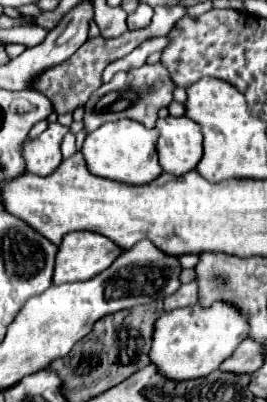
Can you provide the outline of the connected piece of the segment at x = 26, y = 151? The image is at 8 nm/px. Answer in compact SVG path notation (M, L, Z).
M53 122L37 138L27 138L21 146L26 169L40 176L51 174L63 160L61 142L67 132L69 132L67 126Z

